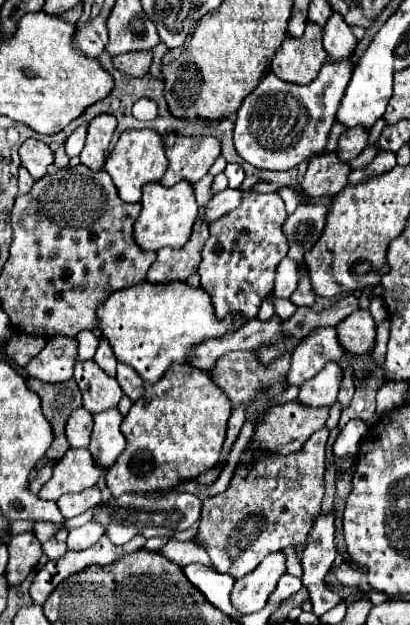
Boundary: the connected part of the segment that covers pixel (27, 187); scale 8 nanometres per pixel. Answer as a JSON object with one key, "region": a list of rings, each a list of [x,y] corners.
{"region":[[[23,166],[19,168],[19,178],[18,178],[18,186],[19,190],[21,190],[21,194],[29,194],[31,192],[31,186],[33,186],[35,180],[33,177],[27,172]]]}

